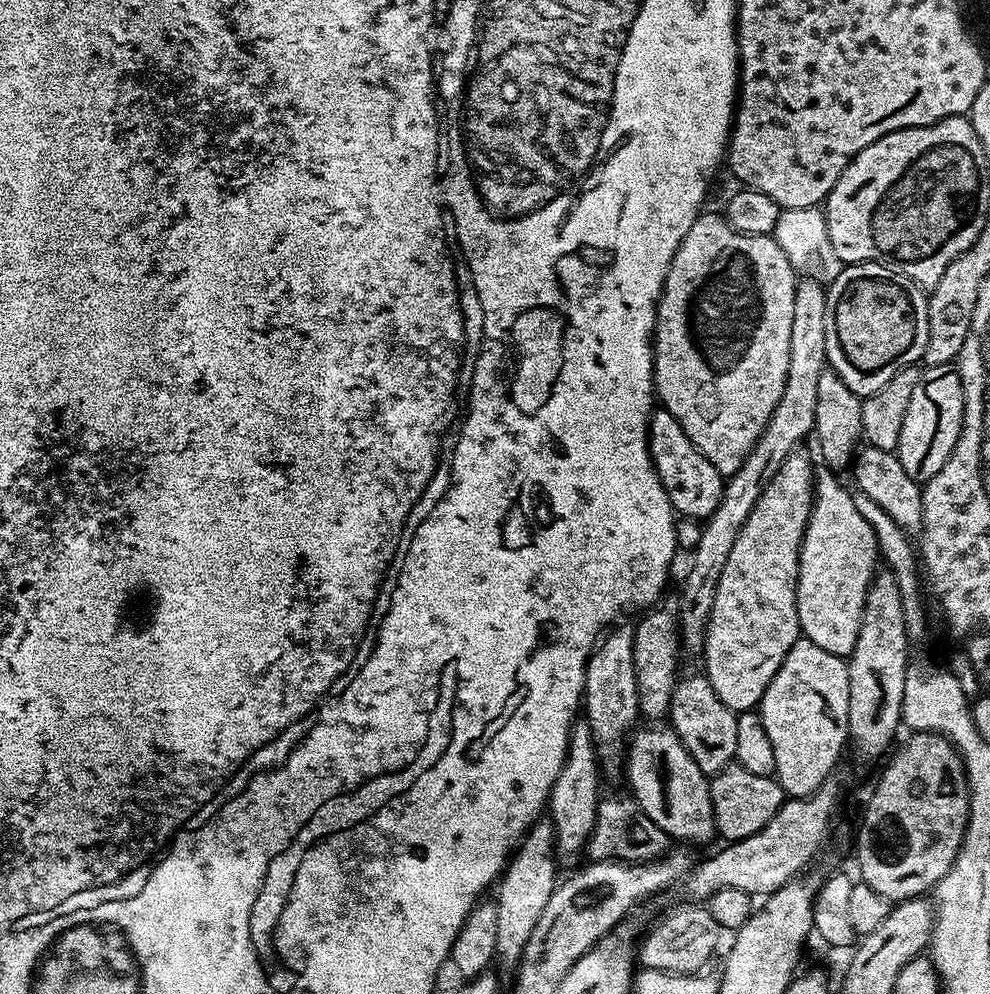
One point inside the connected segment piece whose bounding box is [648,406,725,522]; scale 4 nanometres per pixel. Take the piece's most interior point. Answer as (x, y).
(694, 486)

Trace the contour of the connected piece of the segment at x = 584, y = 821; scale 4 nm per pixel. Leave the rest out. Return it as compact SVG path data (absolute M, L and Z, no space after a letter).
M577 719L572 726L572 737L568 740L564 765L552 791L556 847L561 857L576 856L583 848L585 851L589 843L598 819L598 805L602 800L600 776L602 777L600 757L596 755L596 740L592 737L591 726L587 719Z

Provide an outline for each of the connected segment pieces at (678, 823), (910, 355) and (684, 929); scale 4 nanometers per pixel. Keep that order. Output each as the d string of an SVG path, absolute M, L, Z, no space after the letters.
M670 726L642 728L631 737L626 748L628 784L640 811L645 812L673 841L700 842L715 837L716 819L709 777L704 775L698 762L694 762L679 734Z
M850 264L839 270L824 294L827 367L863 398L882 390L898 370L915 365L923 357L928 337L928 302L907 275L899 276L899 271L889 265Z
M676 904L668 908L652 924L641 946L638 960L645 968L661 968L664 972L696 974L715 952L723 929L707 907L696 904Z

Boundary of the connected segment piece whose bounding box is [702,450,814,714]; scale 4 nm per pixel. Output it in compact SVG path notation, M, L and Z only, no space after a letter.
M804 450L790 453L786 462L782 462L778 474L774 474L774 478L766 486L766 490L762 490L754 510L750 510L750 518L746 518L734 542L734 550L730 550L730 559L718 578L714 606L708 616L708 626L704 633L702 653L704 652L704 670L708 681L731 712L750 712L759 705L766 686L770 686L774 674L778 674L790 646L794 646L794 642L801 639L796 583L800 547L812 513L813 491L814 467L808 461L807 454Z

